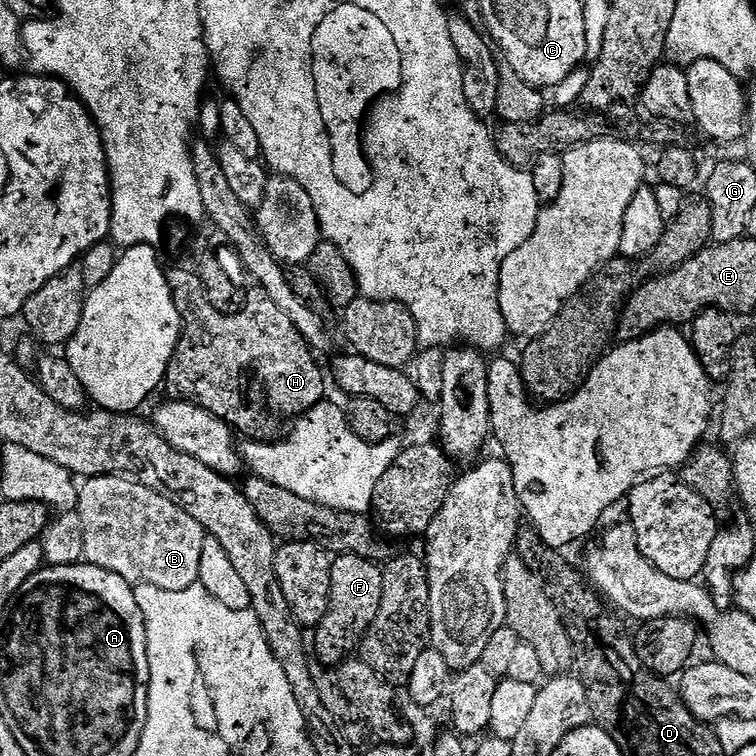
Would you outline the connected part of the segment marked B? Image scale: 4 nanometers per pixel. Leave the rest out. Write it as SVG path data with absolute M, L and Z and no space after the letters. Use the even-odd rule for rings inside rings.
M127 476L89 477L77 493L85 563L118 574L127 584L186 590L200 578L204 527L170 498Z

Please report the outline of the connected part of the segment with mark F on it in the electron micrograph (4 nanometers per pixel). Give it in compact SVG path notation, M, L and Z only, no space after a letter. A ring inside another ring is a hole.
M354 554L337 555L330 570L330 598L322 622L316 625L314 656L326 667L336 670L359 649L382 606L384 569L377 561Z

